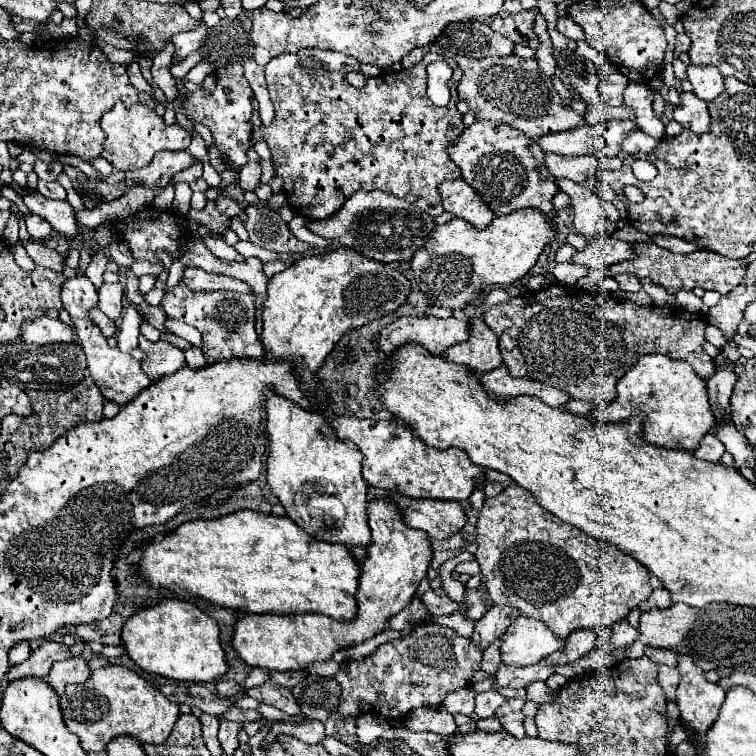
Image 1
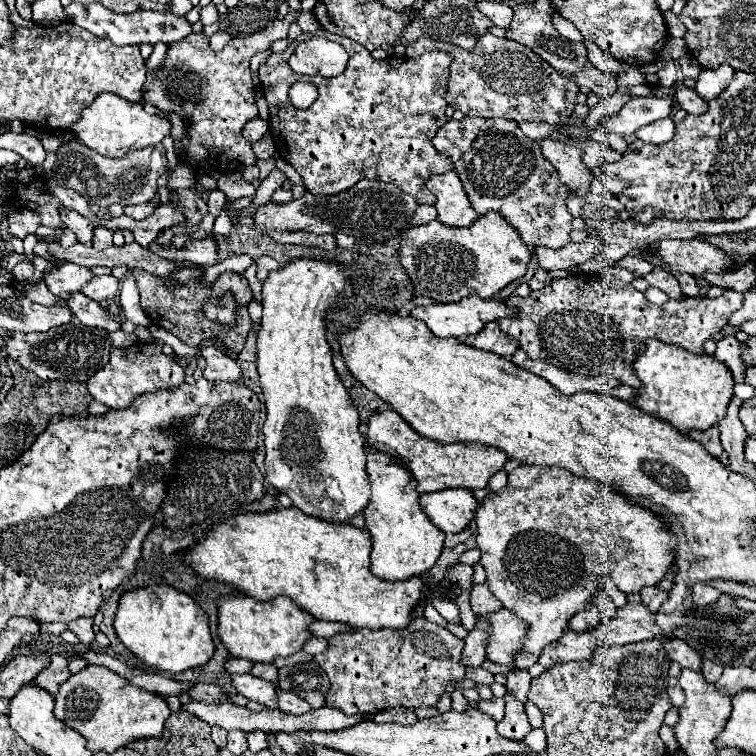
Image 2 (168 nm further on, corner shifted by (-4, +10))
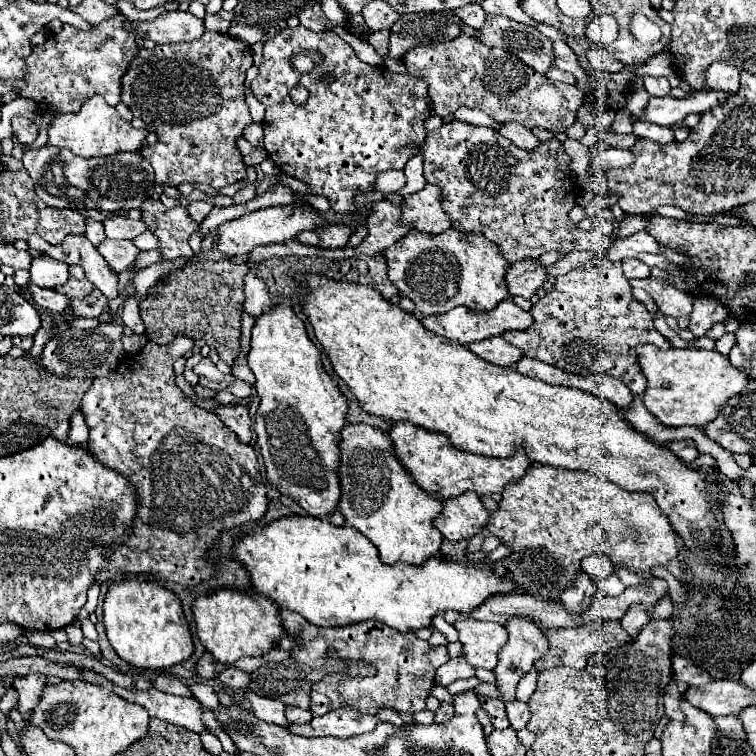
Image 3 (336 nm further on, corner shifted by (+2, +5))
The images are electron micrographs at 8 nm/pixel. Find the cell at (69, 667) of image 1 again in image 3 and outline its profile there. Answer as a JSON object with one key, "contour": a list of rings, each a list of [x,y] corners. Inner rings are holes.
{"contour":[[[26,675],[26,677],[16,677],[12,681],[12,687],[18,691],[20,701],[18,701],[18,711],[22,717],[28,717],[32,707],[40,701],[42,689],[46,687],[46,677],[44,675]]]}

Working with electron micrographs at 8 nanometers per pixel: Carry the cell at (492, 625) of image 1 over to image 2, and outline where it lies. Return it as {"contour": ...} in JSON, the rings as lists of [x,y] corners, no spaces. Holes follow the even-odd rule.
{"contour":[[[478,616],[476,626],[464,638],[466,646],[462,652],[462,662],[466,666],[480,666],[486,658],[486,618]]]}

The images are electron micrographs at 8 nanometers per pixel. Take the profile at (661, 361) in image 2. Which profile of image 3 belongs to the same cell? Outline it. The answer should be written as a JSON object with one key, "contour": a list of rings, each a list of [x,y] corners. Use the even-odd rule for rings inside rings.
{"contour":[[[648,343],[638,347],[638,363],[648,381],[642,401],[646,409],[668,427],[704,427],[718,415],[718,407],[724,405],[726,399],[740,393],[748,385],[748,373],[734,367],[728,357],[718,351],[692,347],[662,351]]]}

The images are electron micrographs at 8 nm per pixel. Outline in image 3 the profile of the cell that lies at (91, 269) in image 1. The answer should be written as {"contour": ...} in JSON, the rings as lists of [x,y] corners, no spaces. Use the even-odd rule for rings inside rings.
{"contour":[[[86,219],[86,235],[87,239],[90,239],[94,245],[100,245],[100,241],[106,239],[104,235],[104,225],[100,221],[94,221],[94,219]]]}

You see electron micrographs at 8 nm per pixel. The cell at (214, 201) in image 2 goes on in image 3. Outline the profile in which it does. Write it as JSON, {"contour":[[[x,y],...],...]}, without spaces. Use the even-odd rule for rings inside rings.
{"contour":[[[190,201],[190,205],[188,205],[188,213],[190,213],[192,219],[196,219],[198,223],[202,223],[202,221],[206,219],[206,215],[210,213],[212,207],[214,207],[214,205],[208,203],[208,201]]]}

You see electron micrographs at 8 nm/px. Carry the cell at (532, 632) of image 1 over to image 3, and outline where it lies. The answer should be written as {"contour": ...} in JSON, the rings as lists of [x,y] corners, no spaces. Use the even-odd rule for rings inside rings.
{"contour":[[[458,617],[454,623],[458,641],[462,643],[462,655],[476,669],[494,669],[498,651],[508,641],[508,631],[498,623],[476,621],[472,617]]]}

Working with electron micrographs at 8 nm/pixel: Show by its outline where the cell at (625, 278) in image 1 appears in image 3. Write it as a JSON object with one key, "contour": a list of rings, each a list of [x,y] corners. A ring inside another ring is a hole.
{"contour":[[[624,259],[622,261],[622,271],[626,279],[644,279],[650,277],[650,267],[644,265],[638,259]]]}

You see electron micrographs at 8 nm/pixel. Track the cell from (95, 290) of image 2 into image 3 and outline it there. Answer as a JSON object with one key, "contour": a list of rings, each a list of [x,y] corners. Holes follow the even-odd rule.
{"contour":[[[68,279],[64,285],[60,285],[60,289],[56,289],[58,293],[64,293],[66,297],[70,297],[70,299],[74,299],[74,297],[86,297],[90,291],[92,291],[92,283],[88,281],[88,279],[82,279],[82,281],[78,281],[78,279]]]}

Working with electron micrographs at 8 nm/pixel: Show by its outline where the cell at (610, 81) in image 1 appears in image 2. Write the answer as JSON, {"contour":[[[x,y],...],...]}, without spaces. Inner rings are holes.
{"contour":[[[596,66],[584,68],[582,72],[574,74],[574,82],[576,82],[580,88],[588,88],[590,92],[594,92],[600,100],[612,96],[612,94],[616,92],[616,88],[618,88],[616,76],[606,74],[606,72],[602,72],[600,68],[596,68]]]}

